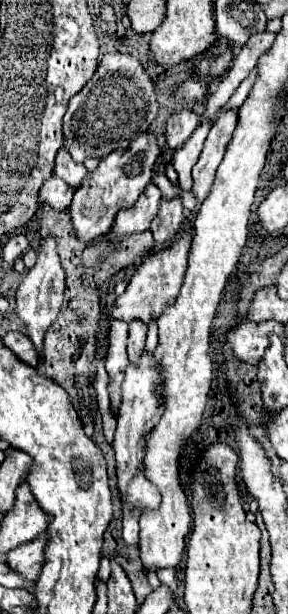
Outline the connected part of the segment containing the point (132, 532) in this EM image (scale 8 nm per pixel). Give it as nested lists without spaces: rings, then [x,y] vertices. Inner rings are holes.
[[[124,511],[124,541],[128,545],[138,545],[138,513]]]

